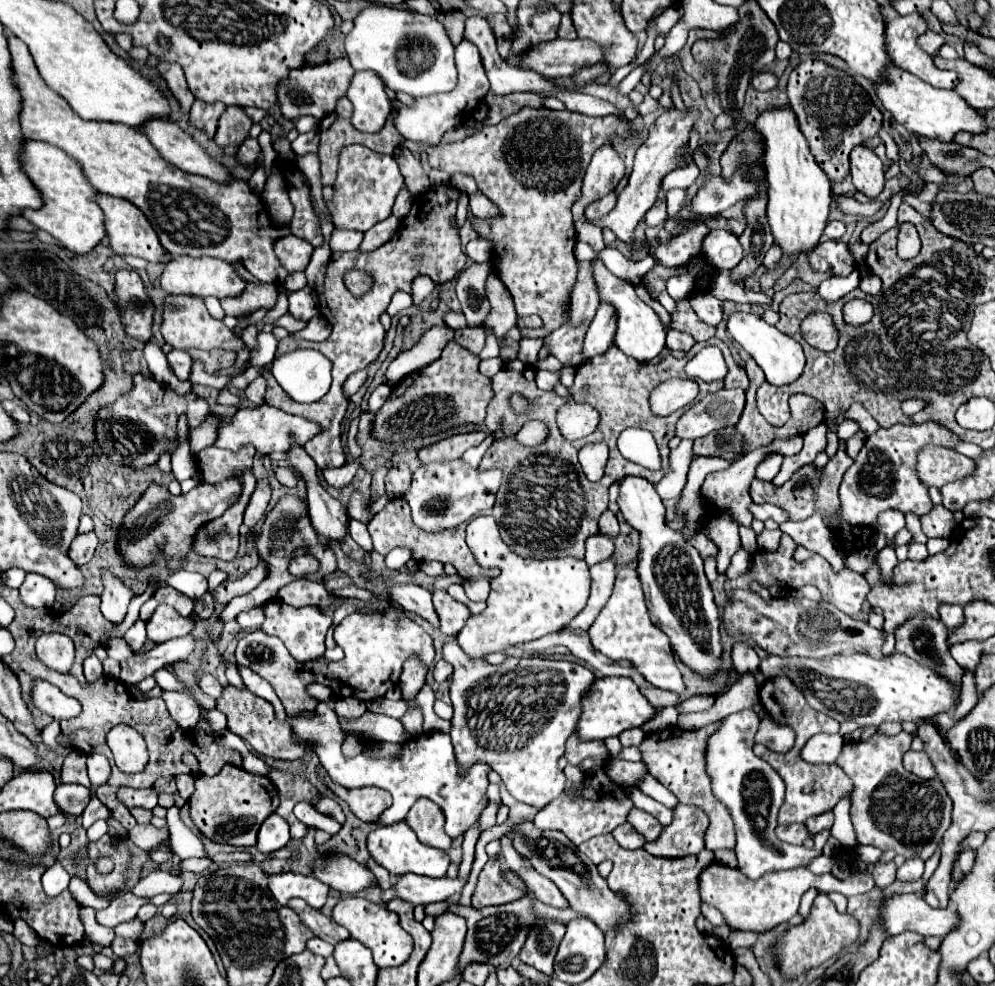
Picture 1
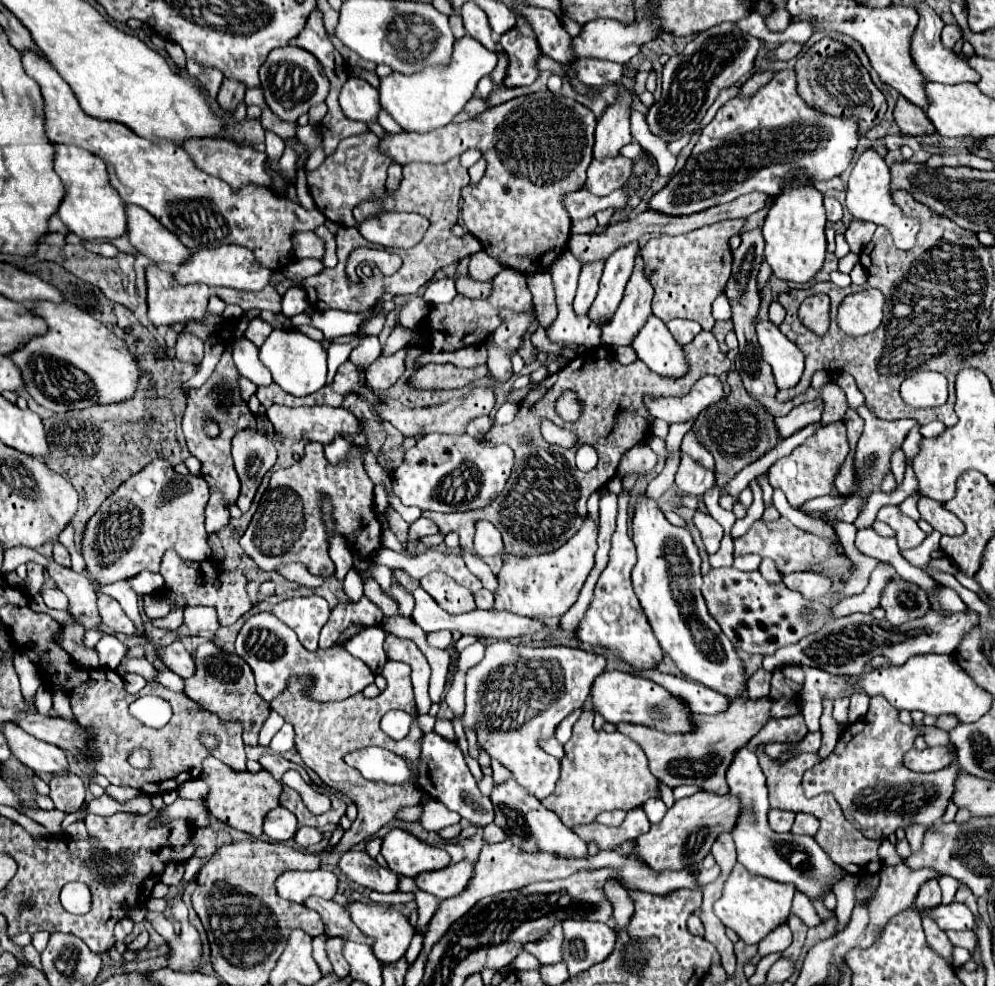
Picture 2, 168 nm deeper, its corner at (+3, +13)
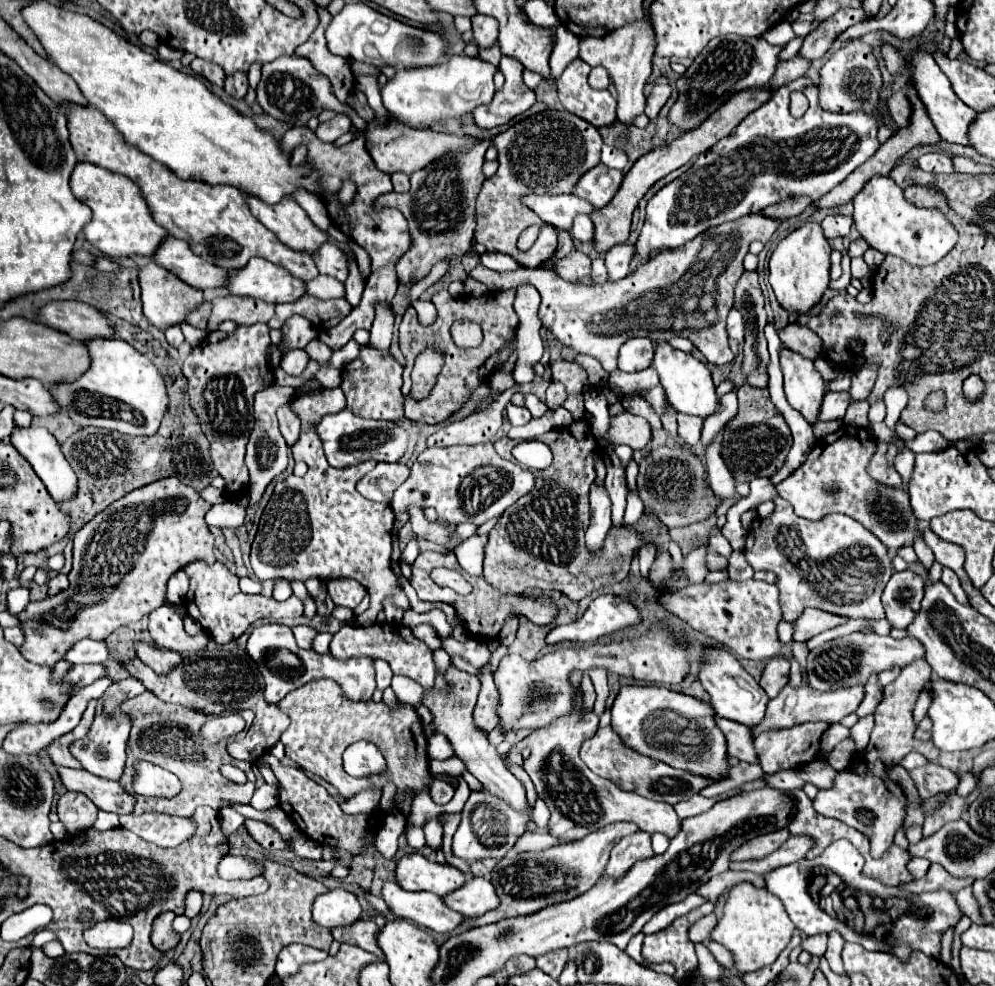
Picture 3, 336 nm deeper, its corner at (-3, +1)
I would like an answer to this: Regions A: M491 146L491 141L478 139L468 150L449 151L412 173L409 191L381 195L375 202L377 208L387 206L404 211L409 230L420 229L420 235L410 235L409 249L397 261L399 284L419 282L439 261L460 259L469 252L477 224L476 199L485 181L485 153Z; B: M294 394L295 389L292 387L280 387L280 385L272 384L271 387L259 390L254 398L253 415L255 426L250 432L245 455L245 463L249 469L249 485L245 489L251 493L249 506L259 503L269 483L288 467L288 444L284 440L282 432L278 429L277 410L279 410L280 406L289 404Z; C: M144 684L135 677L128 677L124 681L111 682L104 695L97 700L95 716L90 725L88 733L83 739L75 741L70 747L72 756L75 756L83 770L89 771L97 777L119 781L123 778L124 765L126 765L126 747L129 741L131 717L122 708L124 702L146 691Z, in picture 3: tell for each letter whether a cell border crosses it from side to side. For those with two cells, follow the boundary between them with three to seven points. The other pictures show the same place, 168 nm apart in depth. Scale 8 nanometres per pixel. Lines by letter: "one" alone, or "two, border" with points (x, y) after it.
A: one
B: one
C: one

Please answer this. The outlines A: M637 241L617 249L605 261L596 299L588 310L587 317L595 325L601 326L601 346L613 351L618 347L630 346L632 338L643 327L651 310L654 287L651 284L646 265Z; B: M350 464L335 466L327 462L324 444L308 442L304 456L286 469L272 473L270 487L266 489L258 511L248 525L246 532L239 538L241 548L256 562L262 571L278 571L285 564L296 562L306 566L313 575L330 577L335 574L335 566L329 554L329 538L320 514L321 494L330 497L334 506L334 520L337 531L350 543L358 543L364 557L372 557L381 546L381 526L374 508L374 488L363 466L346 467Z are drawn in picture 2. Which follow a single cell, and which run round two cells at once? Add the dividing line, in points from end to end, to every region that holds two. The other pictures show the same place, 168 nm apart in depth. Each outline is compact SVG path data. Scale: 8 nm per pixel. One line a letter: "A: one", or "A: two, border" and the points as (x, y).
A: two, border (639, 251), (633, 257), (633, 266), (617, 309), (613, 316), (601, 326)
B: one

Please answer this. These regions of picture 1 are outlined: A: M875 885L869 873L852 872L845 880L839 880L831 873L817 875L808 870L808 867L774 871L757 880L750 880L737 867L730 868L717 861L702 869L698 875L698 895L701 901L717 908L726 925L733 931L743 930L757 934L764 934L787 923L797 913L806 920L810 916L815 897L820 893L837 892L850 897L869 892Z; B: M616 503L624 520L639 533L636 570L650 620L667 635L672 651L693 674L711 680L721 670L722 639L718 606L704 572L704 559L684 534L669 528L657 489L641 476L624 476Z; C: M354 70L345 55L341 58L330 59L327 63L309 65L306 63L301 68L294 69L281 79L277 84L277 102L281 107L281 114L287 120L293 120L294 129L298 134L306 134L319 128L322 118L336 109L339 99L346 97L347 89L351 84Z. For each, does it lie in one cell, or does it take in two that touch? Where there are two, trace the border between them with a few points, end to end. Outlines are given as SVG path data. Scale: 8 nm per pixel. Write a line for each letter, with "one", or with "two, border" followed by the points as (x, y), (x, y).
A: two, border (820, 892), (811, 887), (801, 897), (798, 912)
B: one
C: two, border (319, 121), (314, 116), (302, 115), (294, 122)

